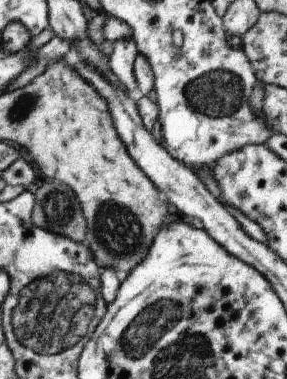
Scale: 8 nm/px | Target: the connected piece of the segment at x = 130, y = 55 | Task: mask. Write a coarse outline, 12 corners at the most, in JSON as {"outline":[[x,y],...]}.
{"outline":[[133,38],[114,41],[108,66],[117,82],[135,97],[138,84]]}

